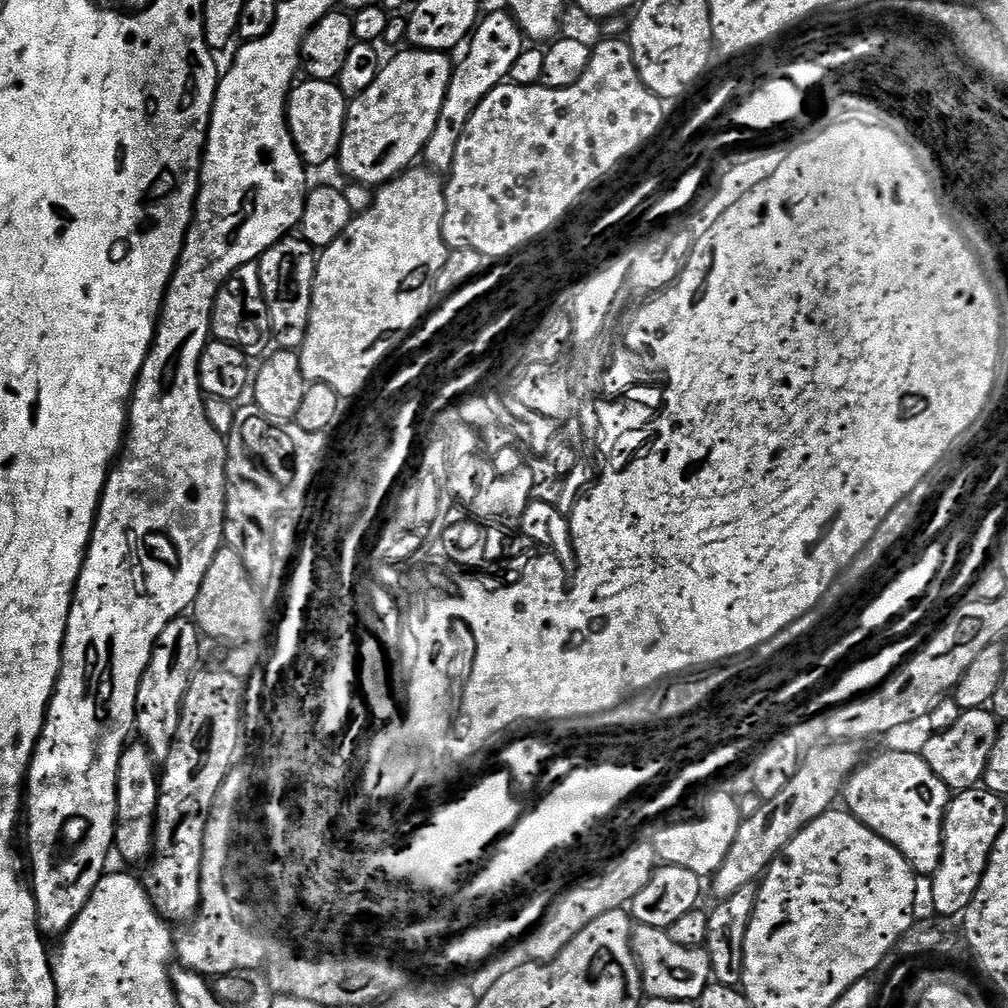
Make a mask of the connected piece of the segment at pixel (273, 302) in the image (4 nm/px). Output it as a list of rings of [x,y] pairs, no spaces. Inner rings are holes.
[[[289,234],[278,241],[270,250],[266,250],[258,261],[260,281],[266,298],[272,327],[271,339],[276,340],[275,347],[280,350],[298,350],[306,342],[312,313],[312,295],[316,277],[317,249],[299,235]]]

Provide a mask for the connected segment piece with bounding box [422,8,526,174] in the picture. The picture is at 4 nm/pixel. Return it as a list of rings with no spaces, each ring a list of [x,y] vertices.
[[[501,8],[490,14],[485,13],[473,29],[469,37],[466,55],[453,67],[450,86],[447,87],[446,98],[443,99],[442,110],[439,111],[438,122],[435,123],[434,134],[427,140],[422,156],[425,163],[441,174],[451,171],[455,151],[464,133],[466,122],[478,103],[500,83],[503,83],[514,66],[515,59],[526,46],[526,37],[517,25],[512,13]]]

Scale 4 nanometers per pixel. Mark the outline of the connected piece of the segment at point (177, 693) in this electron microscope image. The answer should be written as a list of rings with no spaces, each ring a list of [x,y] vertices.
[[[188,616],[172,619],[162,630],[152,650],[150,662],[144,671],[136,699],[136,727],[141,741],[151,750],[153,759],[162,764],[169,757],[180,721],[181,702],[189,682],[195,675],[200,660],[200,640],[202,636],[195,621]]]

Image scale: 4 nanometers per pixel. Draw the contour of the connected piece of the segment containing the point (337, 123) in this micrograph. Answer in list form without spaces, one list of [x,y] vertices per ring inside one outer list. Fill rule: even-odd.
[[[304,78],[288,93],[288,129],[305,165],[333,163],[339,157],[349,103],[339,83],[330,80]]]

